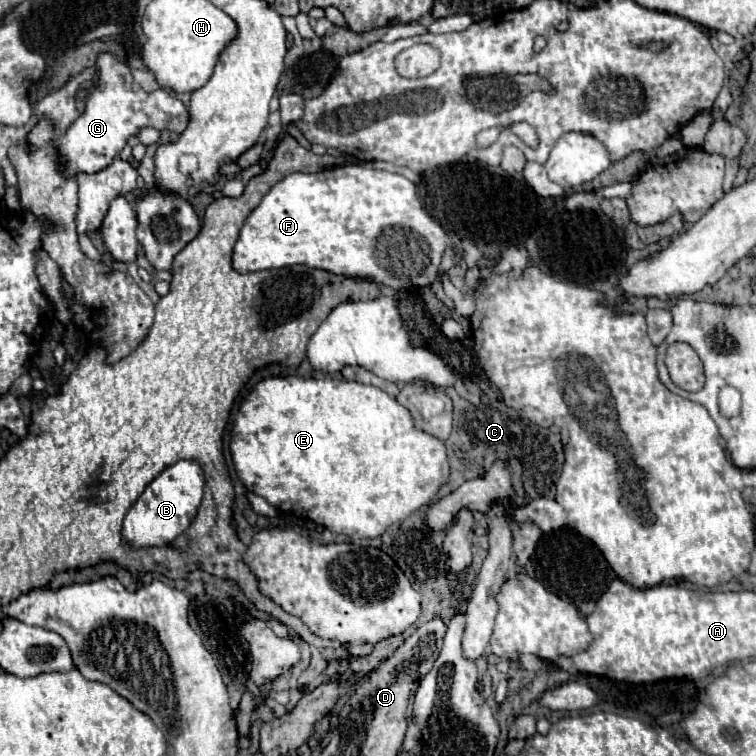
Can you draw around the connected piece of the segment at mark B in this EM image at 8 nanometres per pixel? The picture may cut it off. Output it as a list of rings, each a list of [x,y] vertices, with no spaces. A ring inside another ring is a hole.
[[[180,460],[174,466],[166,468],[156,480],[152,480],[142,496],[134,502],[130,512],[124,518],[122,536],[134,548],[146,546],[166,546],[176,536],[180,536],[196,516],[196,510],[202,502],[204,492],[204,476],[202,468],[196,462]]]

